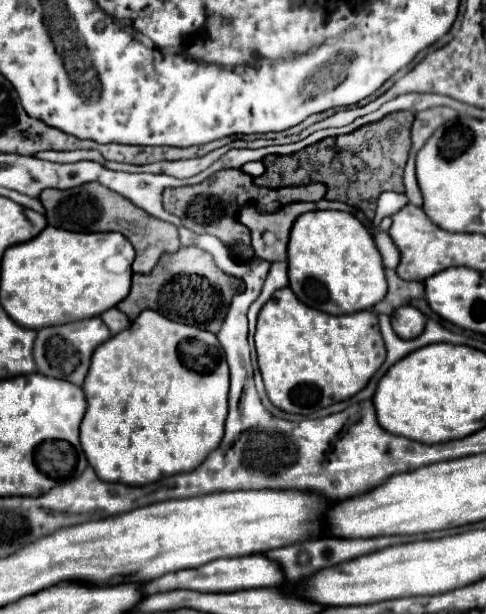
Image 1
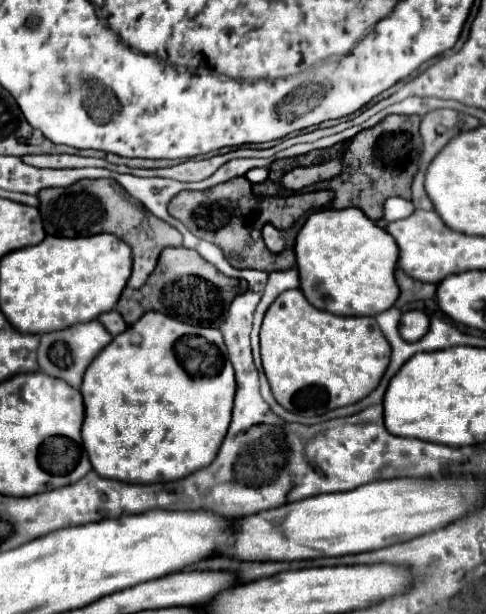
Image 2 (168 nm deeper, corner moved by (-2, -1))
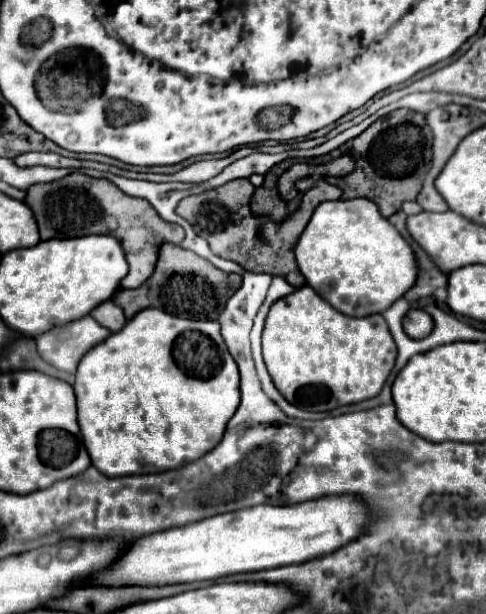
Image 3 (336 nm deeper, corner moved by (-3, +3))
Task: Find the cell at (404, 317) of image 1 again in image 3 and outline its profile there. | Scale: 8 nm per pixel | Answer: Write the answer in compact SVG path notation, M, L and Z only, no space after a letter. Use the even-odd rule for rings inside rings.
M409 309L409 313L403 319L403 329L409 333L411 339L423 339L433 329L433 319L423 309Z

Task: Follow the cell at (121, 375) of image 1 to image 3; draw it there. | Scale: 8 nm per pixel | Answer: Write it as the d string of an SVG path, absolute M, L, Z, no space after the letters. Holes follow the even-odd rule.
M143 309L121 331L111 333L101 345L97 345L97 349L91 349L81 359L81 365L77 369L77 379L73 385L77 397L79 427L91 463L103 475L123 477L123 475L161 473L173 467L183 467L207 455L213 449L213 445L217 445L223 439L225 427L239 407L239 371L231 357L227 357L227 361L223 363L221 349L215 345L213 337L205 333L215 335L215 339L223 339L221 325L217 321L181 319L159 309ZM177 365L181 365L183 371L201 369L201 373L209 373L209 375L215 373L221 365L223 367L217 375L213 375L217 377L213 385L201 385L201 379L181 373Z

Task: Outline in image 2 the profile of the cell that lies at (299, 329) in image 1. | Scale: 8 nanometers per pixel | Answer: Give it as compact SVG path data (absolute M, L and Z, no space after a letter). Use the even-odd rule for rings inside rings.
M300 289L284 291L266 311L260 329L260 351L262 367L276 401L284 409L304 417L324 415L326 411L352 405L368 397L378 387L390 363L390 345L374 317L338 317L328 311L320 311L308 303Z

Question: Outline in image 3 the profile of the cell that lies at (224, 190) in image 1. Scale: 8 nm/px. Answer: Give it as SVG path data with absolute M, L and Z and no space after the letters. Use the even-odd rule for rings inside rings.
M233 179L217 189L203 191L199 195L189 195L189 197L181 199L177 205L177 213L183 219L187 219L191 223L191 227L195 229L195 233L211 245L211 251L215 255L219 255L223 259L231 259L247 271L279 275L279 277L287 279L291 285L301 287L305 283L305 279L297 267L293 247L295 247L299 235L303 233L305 225L309 223L315 207L323 201L339 199L341 189L337 185L327 183L325 179L319 179L317 185L303 195L301 205L289 217L285 217L283 223L275 223L271 217L253 215L253 211L249 207L249 199L251 199L253 191L255 191L255 187L251 185L249 179Z

